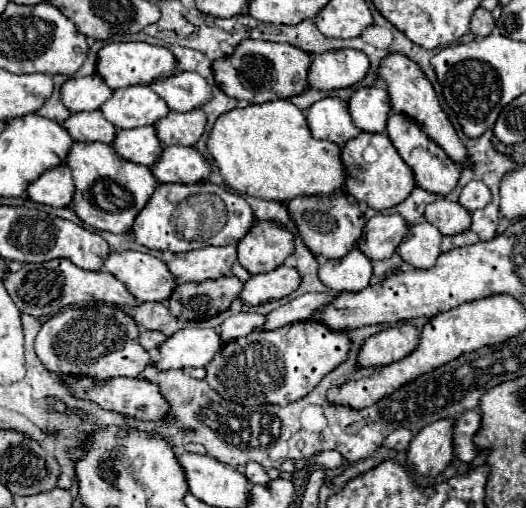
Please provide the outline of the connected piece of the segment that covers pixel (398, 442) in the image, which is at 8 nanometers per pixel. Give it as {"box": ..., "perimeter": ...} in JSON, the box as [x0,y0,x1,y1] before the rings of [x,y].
{"box":[383,427,413,451],"perimeter":[[[401,427],[401,429],[393,431],[393,433],[385,439],[383,445],[385,445],[385,447],[391,447],[391,449],[397,449],[397,451],[405,451],[405,449],[409,447],[411,439],[413,439],[413,431]]]}

